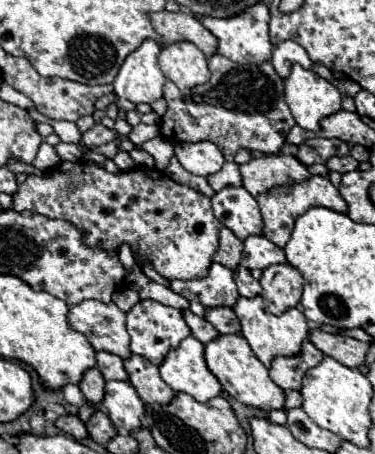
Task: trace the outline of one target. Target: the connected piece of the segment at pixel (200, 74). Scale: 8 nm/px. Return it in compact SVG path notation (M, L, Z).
M175 42L165 46L159 56L161 72L179 88L193 88L209 80L205 54L191 42Z

